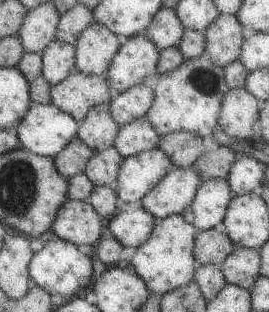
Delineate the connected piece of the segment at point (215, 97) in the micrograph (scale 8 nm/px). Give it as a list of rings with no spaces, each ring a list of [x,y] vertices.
[[[205,54],[183,60],[175,69],[157,77],[152,90],[153,99],[144,116],[159,136],[189,132],[209,141],[227,90],[222,67],[215,66]]]

